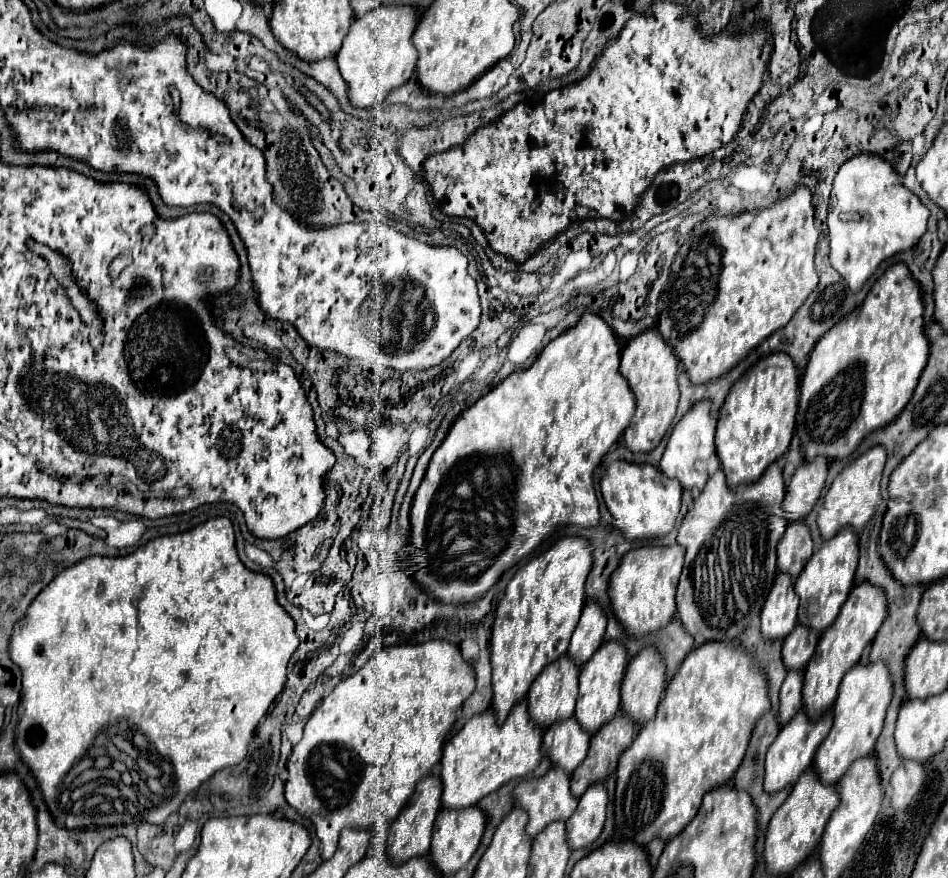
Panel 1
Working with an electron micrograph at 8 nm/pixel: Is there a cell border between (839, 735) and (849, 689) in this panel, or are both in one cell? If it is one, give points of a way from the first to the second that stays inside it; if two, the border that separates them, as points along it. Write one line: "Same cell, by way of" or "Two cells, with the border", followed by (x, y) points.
Same cell, by way of (851, 715)

